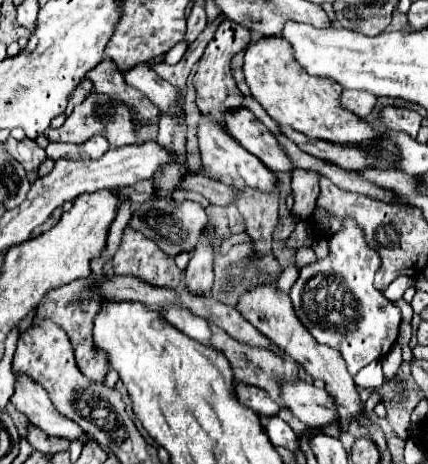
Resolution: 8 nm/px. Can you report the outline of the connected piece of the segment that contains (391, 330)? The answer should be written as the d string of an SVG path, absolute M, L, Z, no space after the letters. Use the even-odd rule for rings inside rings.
M343 217L341 219L341 229L333 235L327 237L329 241L329 255L325 259L319 259L315 263L305 265L299 271L299 279L293 283L289 297L293 303L293 309L297 313L297 319L301 319L301 323L309 329L309 333L323 345L329 345L333 349L337 349L341 353L341 357L347 363L347 369L351 375L357 375L359 369L363 369L367 363L383 359L389 349L393 347L393 343L397 341L399 335L399 325L401 325L401 315L399 309L393 305L393 301L389 301L379 289L373 287L373 277L377 273L377 269L381 267L381 257L377 257L377 251L371 249L365 241L365 231L357 225L357 221L353 221L353 217ZM317 273L325 273L325 275L341 275L343 283L347 285L347 289L353 293L355 299L355 307L357 307L357 315L359 321L355 325L353 331L337 331L337 329L329 329L323 327L315 315L313 315L313 277Z

